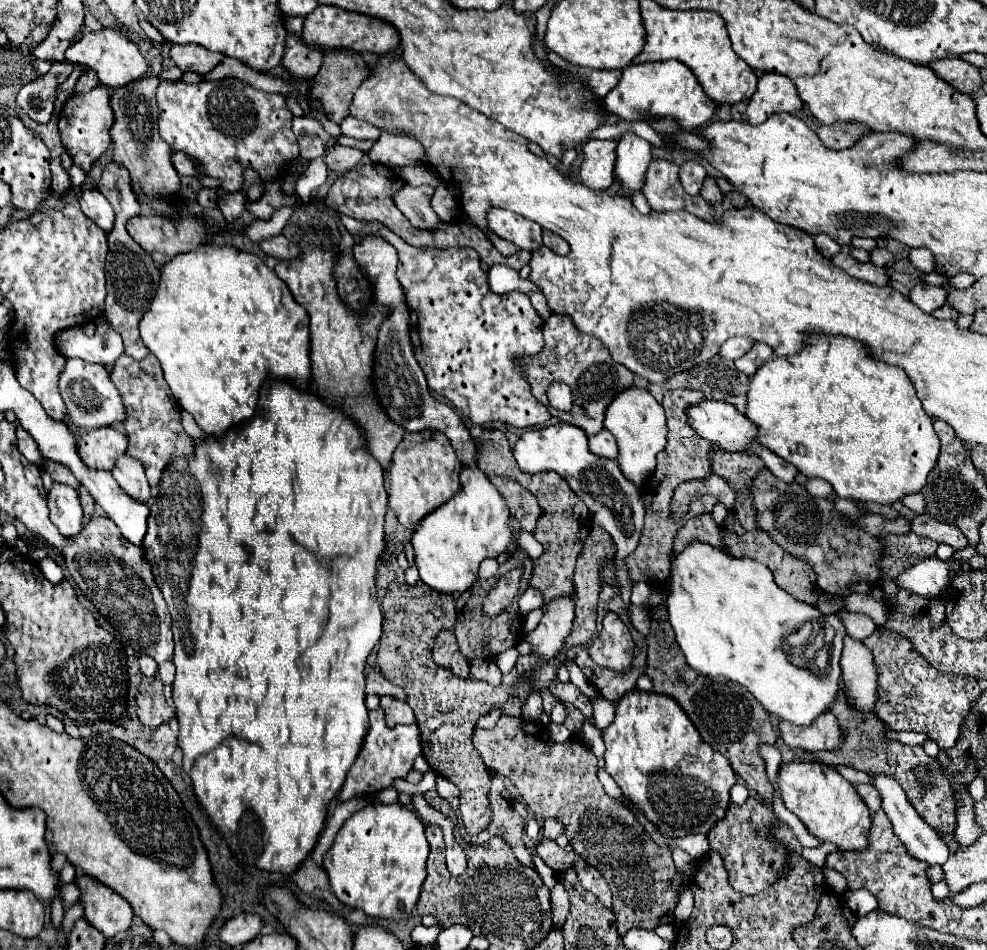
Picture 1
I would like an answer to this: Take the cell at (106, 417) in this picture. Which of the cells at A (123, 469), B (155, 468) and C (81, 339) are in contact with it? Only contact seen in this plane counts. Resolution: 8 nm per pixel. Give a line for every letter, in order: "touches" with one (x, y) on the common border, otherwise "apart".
A: apart
B: touches (120, 395)
C: touches (86, 361)

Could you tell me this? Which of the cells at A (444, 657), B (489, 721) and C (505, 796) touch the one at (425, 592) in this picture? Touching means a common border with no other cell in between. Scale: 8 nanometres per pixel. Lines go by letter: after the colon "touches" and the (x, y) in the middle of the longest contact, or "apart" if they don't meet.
A: touches (435, 659)
B: touches (484, 714)
C: touches (491, 814)

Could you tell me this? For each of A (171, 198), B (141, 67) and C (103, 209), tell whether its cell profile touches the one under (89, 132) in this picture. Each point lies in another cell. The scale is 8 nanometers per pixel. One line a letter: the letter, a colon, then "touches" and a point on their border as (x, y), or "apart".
A: touches (113, 117)
B: touches (104, 85)
C: apart

